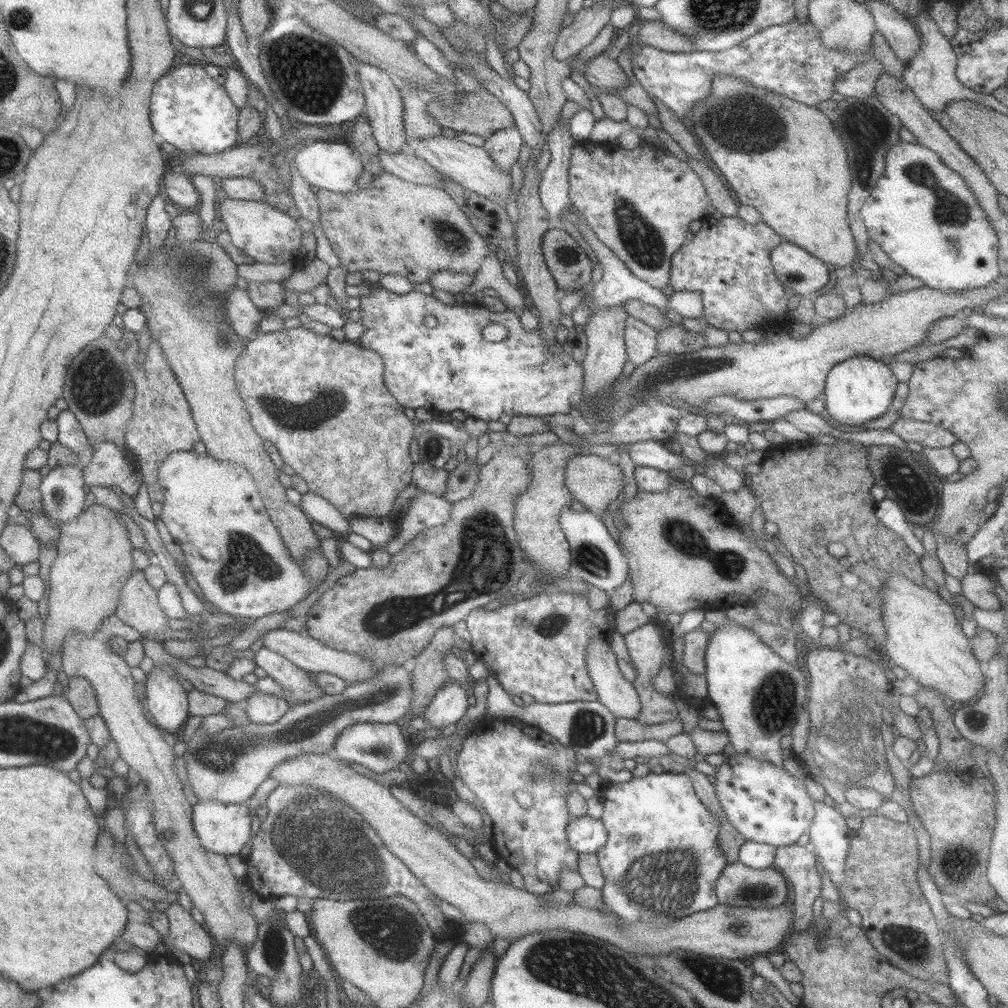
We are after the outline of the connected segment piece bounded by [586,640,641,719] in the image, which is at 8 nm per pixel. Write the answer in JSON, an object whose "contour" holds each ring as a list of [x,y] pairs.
{"contour":[[[592,640],[586,652],[588,675],[594,683],[594,689],[600,701],[614,716],[638,716],[641,709],[640,696],[618,667],[617,656],[611,646],[602,640]]]}

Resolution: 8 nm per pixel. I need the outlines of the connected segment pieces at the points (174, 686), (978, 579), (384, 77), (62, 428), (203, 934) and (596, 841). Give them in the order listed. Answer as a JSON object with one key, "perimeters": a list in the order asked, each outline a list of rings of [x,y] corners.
{"perimeters":[[[[154,667],[147,675],[146,694],[152,722],[174,734],[189,716],[189,698],[180,680]]],[[[970,571],[961,580],[962,594],[977,608],[984,610],[1000,610],[1002,604],[994,593],[994,583],[988,574]]],[[[365,62],[359,64],[359,77],[364,87],[365,115],[369,119],[379,150],[388,152],[388,154],[404,150],[407,146],[407,135],[403,121],[404,103],[399,88],[387,72]]],[[[68,409],[60,411],[60,416],[56,422],[59,428],[57,446],[77,452],[81,470],[83,470],[82,466],[91,459],[94,452],[94,447],[89,444],[84,429],[80,427],[80,423],[78,423],[73,412]]],[[[178,901],[170,902],[165,913],[170,929],[169,938],[164,938],[168,955],[172,949],[178,949],[184,953],[186,960],[196,958],[204,963],[214,958],[212,938],[204,924],[199,923]]],[[[586,814],[571,818],[567,824],[567,839],[570,846],[579,853],[596,854],[607,841],[607,832],[601,819]]]]}

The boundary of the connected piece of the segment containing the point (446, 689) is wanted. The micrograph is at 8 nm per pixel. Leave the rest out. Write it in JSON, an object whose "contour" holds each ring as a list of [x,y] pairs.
{"contour":[[[450,681],[432,698],[423,710],[423,718],[430,726],[443,728],[457,723],[465,715],[471,690],[464,690],[462,685]]]}

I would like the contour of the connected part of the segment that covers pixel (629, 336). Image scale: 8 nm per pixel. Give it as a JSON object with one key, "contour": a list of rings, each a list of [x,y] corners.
{"contour":[[[632,316],[626,320],[624,340],[629,360],[634,365],[646,362],[659,352],[657,336],[659,332],[642,320]]]}

